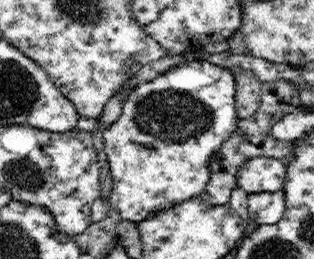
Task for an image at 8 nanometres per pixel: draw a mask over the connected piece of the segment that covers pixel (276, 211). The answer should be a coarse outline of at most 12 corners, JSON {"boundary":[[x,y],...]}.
{"boundary":[[283,190],[248,197],[250,217],[276,224],[286,207]]}

